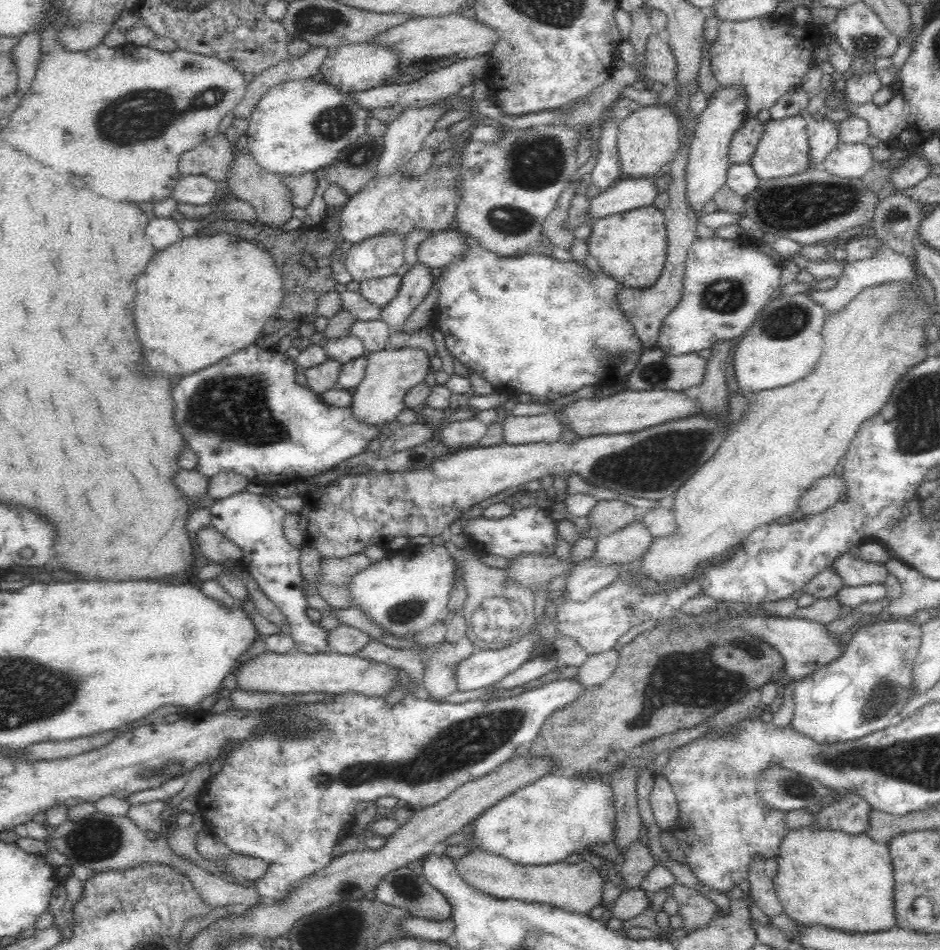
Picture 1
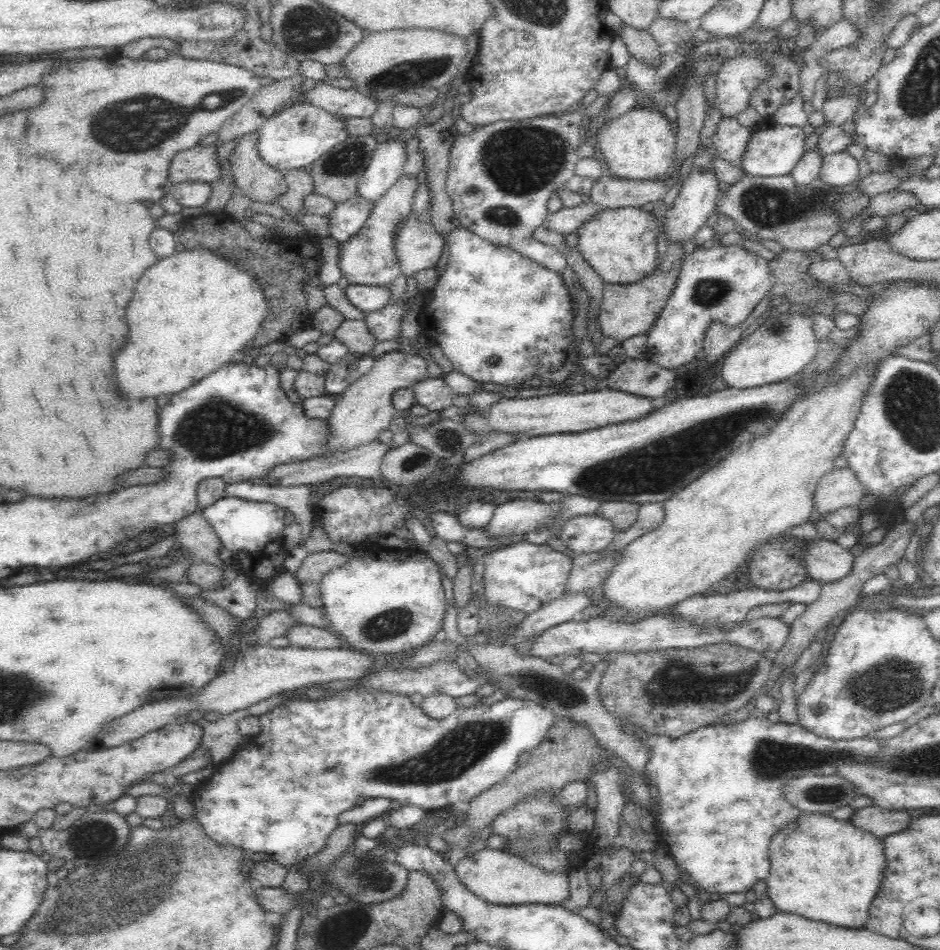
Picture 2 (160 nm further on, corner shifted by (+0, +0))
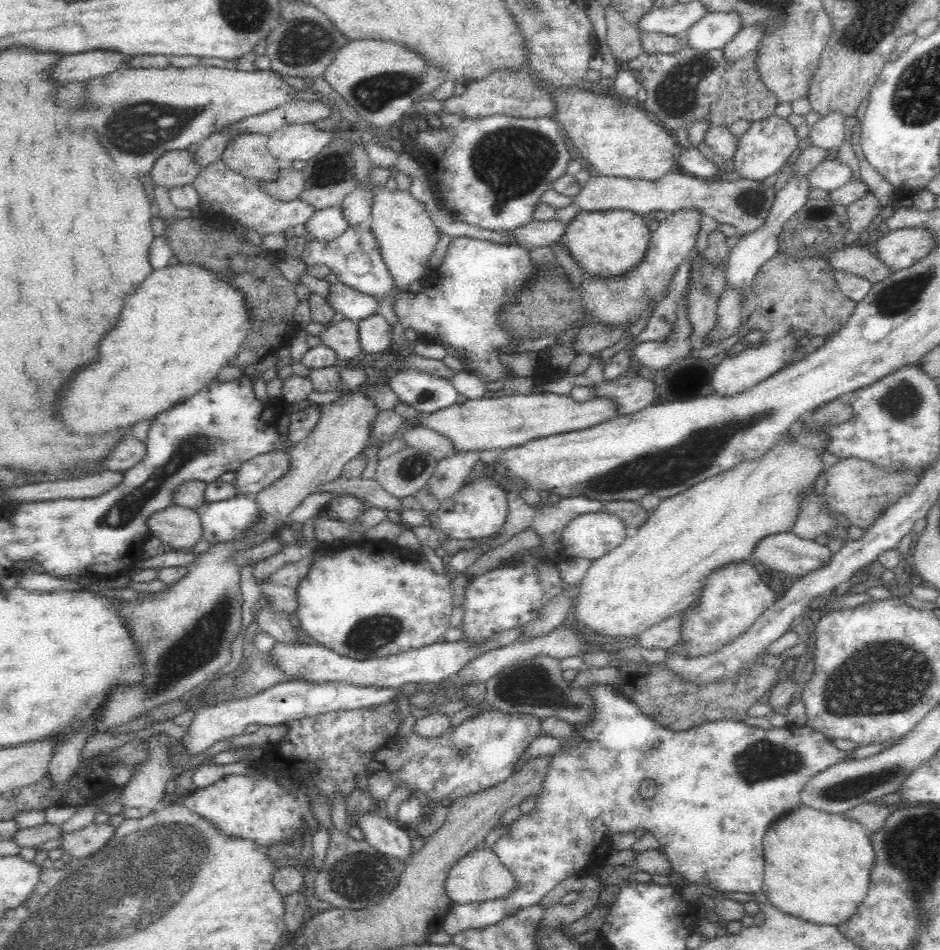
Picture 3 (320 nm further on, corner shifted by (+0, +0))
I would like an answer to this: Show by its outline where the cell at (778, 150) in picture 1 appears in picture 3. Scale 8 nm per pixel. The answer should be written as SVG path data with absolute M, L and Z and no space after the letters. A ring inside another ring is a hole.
M775 112L768 118L751 121L748 130L738 139L738 146L732 158L735 176L763 181L768 176L780 172L786 160L798 148L798 141L795 127Z

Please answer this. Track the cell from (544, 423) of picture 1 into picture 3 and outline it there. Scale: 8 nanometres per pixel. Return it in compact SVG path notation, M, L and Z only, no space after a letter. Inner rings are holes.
M487 450L456 452L437 461L434 474L428 479L427 488L436 497L444 501L450 498L463 485L472 466L482 460L488 462Z

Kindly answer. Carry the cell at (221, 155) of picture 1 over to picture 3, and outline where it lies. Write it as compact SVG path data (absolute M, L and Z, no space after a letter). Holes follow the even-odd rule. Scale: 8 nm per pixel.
M184 150L168 151L161 154L152 165L149 175L156 185L171 189L191 184L202 170L193 153Z

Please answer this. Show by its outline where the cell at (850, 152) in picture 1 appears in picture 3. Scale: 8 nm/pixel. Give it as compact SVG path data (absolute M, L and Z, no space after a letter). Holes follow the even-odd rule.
M826 159L816 168L812 168L807 177L811 188L820 188L820 190L830 192L844 186L852 179L852 175L852 169L845 163L840 163L838 159Z

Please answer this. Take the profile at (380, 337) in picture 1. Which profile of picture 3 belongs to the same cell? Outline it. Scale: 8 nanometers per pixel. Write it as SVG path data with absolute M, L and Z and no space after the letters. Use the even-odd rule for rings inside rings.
M344 318L342 321L332 323L329 328L326 327L319 337L321 344L332 349L337 358L350 359L364 353L360 347L358 322Z

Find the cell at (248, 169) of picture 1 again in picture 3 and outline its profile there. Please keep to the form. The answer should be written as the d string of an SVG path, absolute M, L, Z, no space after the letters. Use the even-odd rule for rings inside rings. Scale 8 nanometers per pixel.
M244 133L233 138L223 150L221 159L232 169L256 182L272 182L282 166L280 160L270 154L268 135Z

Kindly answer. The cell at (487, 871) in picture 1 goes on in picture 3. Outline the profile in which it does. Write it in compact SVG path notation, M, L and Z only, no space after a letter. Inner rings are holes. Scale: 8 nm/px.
M482 848L472 850L465 854L452 868L448 871L444 889L446 895L452 904L470 904L484 902L485 900L494 900L505 897L518 886L516 878L510 872L506 865L501 863L498 855L492 848Z

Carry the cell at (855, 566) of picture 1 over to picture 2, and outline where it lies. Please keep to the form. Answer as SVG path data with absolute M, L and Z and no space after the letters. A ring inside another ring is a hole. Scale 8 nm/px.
M814 539L806 546L803 564L807 576L822 583L831 583L846 576L853 567L854 555L837 542Z

